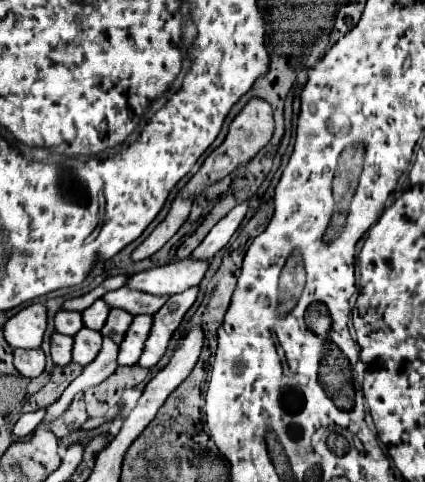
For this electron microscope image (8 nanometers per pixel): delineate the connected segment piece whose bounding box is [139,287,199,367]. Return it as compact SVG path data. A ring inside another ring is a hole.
M191 287L183 293L171 295L171 299L153 315L151 335L147 339L147 347L139 359L141 367L155 367L159 359L165 355L169 339L173 337L175 329L181 325L185 313L191 309L199 295L199 287Z

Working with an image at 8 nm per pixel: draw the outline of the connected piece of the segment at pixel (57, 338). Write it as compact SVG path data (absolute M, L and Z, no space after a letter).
M55 333L51 339L51 357L55 365L67 365L71 363L71 349L73 349L73 337Z

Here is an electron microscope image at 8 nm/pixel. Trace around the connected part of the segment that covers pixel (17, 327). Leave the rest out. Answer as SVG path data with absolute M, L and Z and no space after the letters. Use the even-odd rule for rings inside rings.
M39 303L23 307L5 323L5 339L13 349L39 349L47 327L47 309Z

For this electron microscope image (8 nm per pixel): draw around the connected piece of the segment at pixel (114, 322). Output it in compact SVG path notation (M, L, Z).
M113 309L101 333L107 335L107 337L111 337L115 343L121 343L123 337L125 337L125 333L127 333L127 329L129 329L129 325L131 325L131 321L133 321L133 317L127 311Z

